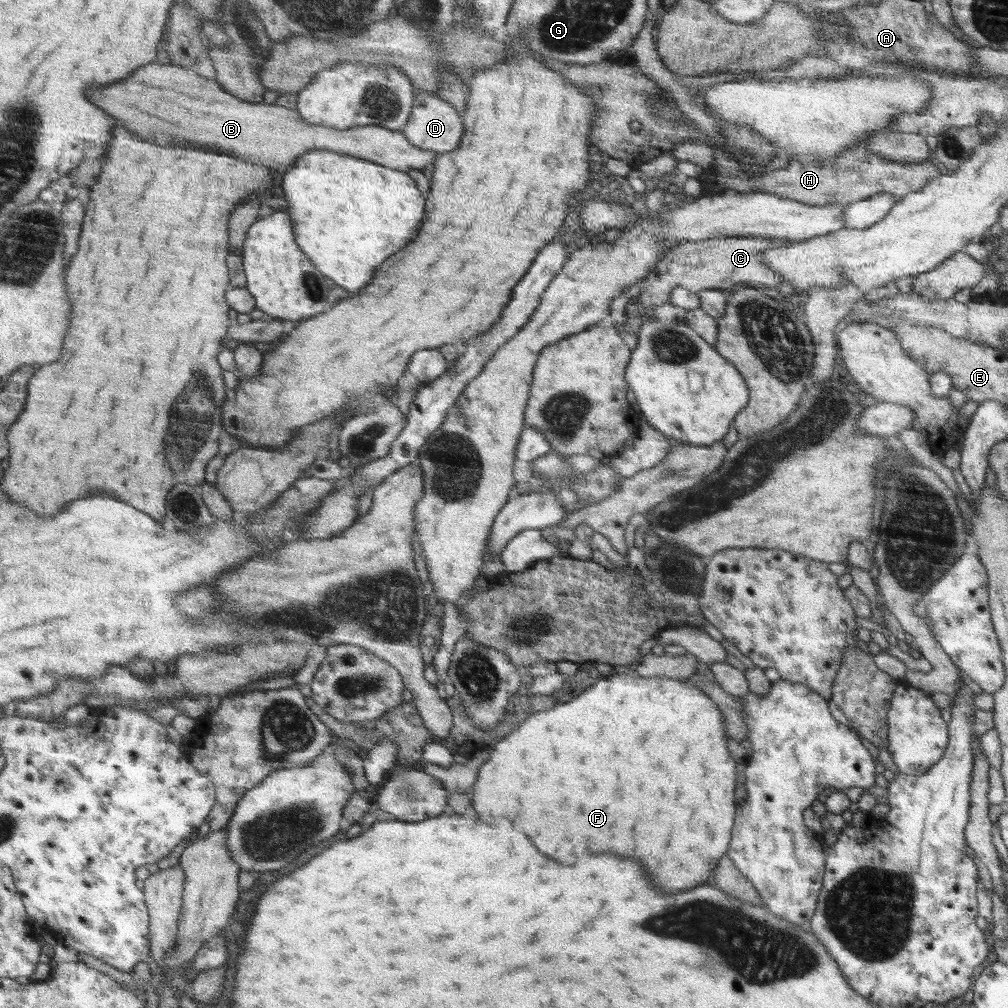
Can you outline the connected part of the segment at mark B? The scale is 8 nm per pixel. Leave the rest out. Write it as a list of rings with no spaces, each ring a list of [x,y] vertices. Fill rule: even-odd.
[[[146,65],[132,74],[132,78],[101,89],[90,89],[87,96],[118,120],[130,122],[130,130],[150,142],[192,142],[210,150],[236,154],[252,164],[282,168],[281,174],[298,160],[296,156],[311,150],[342,152],[406,173],[412,168],[422,171],[434,164],[437,156],[434,151],[413,145],[401,131],[376,125],[338,130],[306,122],[298,111],[284,106],[248,103],[228,92],[218,80],[209,80],[198,74],[195,67]]]

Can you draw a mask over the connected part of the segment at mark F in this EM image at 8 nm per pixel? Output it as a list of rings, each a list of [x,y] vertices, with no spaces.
[[[610,674],[589,681],[587,689],[568,702],[557,703],[545,711],[532,713],[527,716],[512,732],[499,740],[490,751],[489,759],[480,766],[476,782],[471,789],[471,805],[482,820],[488,820],[488,816],[504,816],[510,822],[516,822],[526,834],[530,834],[532,842],[540,846],[542,854],[548,854],[552,860],[574,864],[580,854],[586,850],[590,854],[622,854],[628,858],[638,858],[642,852],[642,866],[648,872],[650,880],[662,890],[662,892],[681,892],[706,883],[708,876],[720,858],[730,848],[731,833],[735,826],[734,790],[736,790],[736,760],[730,758],[726,748],[726,736],[724,736],[723,720],[725,716],[713,699],[691,684],[686,684],[680,679],[670,679],[664,676],[641,677],[637,674],[620,675]]]

